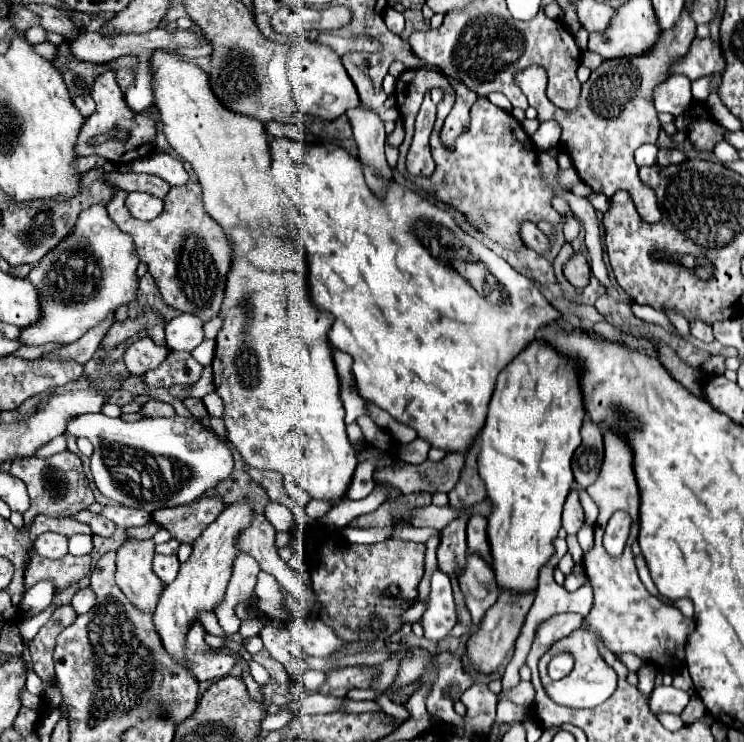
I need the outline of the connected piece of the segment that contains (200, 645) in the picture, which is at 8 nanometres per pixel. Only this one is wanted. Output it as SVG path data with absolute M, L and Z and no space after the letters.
M195 628L193 632L189 632L189 668L193 668L195 678L201 682L229 676L231 668L235 666L235 658L223 654L221 650L213 650L203 636L203 628Z

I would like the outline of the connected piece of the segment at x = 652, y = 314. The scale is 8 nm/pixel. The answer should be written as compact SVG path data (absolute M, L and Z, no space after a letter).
M627 300L627 306L633 310L633 314L635 314L637 318L643 318L643 320L647 320L647 322L659 324L659 326L663 326L665 330L669 330L671 334L675 334L675 328L669 324L669 320L665 318L665 314L663 314L663 312L659 312L659 310L655 310L655 308L651 308L651 306L637 304L637 302L633 302L633 300Z

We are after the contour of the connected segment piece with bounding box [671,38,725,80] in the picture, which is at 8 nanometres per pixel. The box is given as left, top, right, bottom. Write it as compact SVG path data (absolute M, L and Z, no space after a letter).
M695 38L689 48L689 56L685 56L685 60L681 60L671 74L685 74L689 80L697 80L723 68L725 60L719 54L719 46L709 38Z

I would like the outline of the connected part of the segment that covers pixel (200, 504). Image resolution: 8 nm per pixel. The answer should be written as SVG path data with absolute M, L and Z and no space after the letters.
M215 494L201 496L189 504L181 504L175 508L155 510L151 516L161 528L165 528L171 534L171 538L175 538L177 542L193 544L193 540L201 536L205 526L211 524L223 510L225 502L219 494Z

